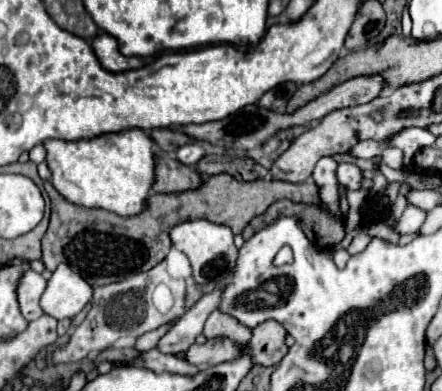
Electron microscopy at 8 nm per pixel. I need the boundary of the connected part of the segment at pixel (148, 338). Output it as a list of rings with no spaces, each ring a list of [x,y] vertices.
[[[178,318],[172,320],[172,322],[168,322],[168,324],[164,324],[164,326],[160,326],[160,328],[156,328],[156,330],[152,330],[152,332],[142,334],[142,336],[136,340],[136,350],[140,350],[140,352],[148,352],[148,350],[156,348],[158,342],[160,342],[160,338],[162,338],[162,336],[164,336],[176,322],[178,322]]]

